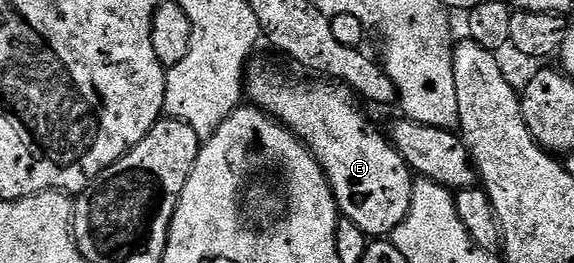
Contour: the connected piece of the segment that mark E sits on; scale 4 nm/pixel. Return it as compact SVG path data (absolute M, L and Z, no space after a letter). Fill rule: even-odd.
M256 69L247 74L246 93L255 108L263 109L269 117L275 117L291 133L303 141L304 146L316 158L332 188L336 208L349 217L369 239L384 239L393 233L410 211L414 174L402 159L402 155L392 146L391 140L384 137L356 110L357 98L351 89L340 83L329 83L324 79L312 79L307 85L304 81L291 81L276 69Z

